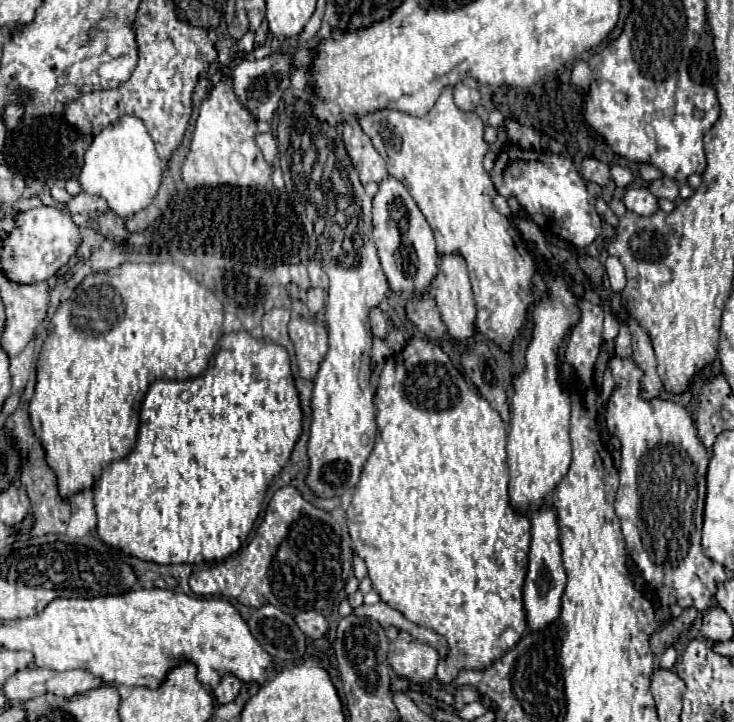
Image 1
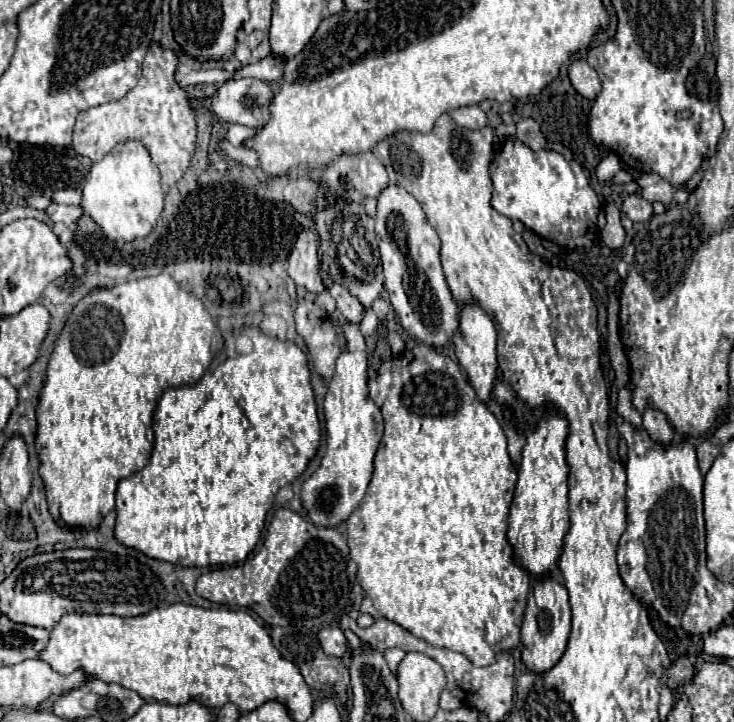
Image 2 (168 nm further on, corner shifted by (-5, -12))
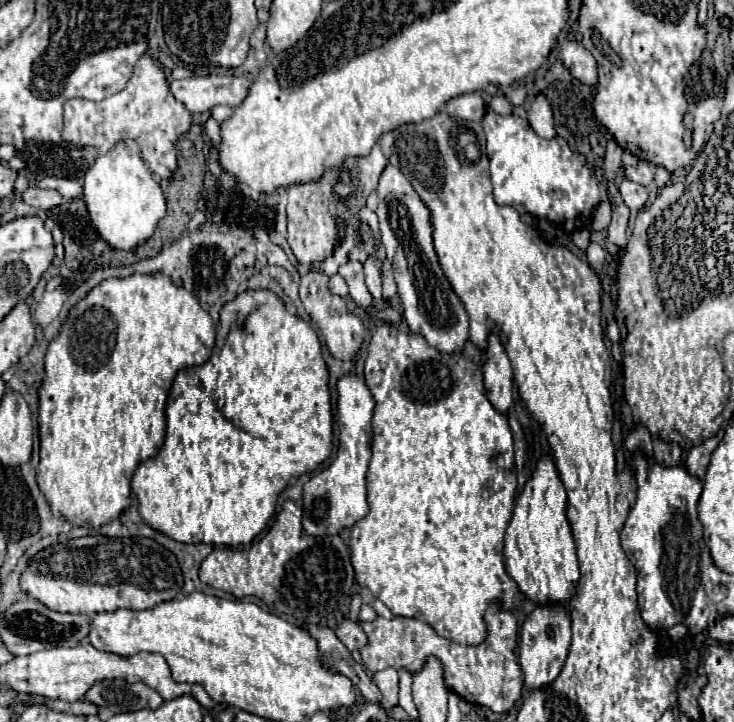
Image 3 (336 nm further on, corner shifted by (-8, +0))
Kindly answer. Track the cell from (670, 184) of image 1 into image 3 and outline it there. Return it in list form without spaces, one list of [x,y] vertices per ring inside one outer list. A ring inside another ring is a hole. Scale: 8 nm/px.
[[[641,160],[637,166],[625,168],[625,176],[627,176],[629,180],[641,184],[641,186],[649,186],[649,184],[653,182],[653,178],[655,178],[655,170],[657,170],[655,164]]]

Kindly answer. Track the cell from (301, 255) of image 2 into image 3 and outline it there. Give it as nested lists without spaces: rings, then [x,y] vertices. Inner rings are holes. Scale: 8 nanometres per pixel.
[[[375,144],[369,156],[349,156],[341,166],[327,170],[319,180],[307,184],[289,186],[287,202],[287,226],[289,226],[289,246],[301,264],[325,262],[333,254],[337,238],[337,220],[345,220],[365,206],[365,184],[369,184],[369,194],[377,188],[379,176],[387,166],[387,158],[381,146]]]

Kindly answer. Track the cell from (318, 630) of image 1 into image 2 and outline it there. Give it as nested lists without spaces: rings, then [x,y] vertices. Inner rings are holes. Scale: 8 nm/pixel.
[[[332,626],[332,628],[322,628],[318,632],[318,640],[324,648],[326,654],[330,656],[336,656],[336,658],[342,658],[348,654],[348,640],[344,636],[344,632],[338,628],[338,626]]]

